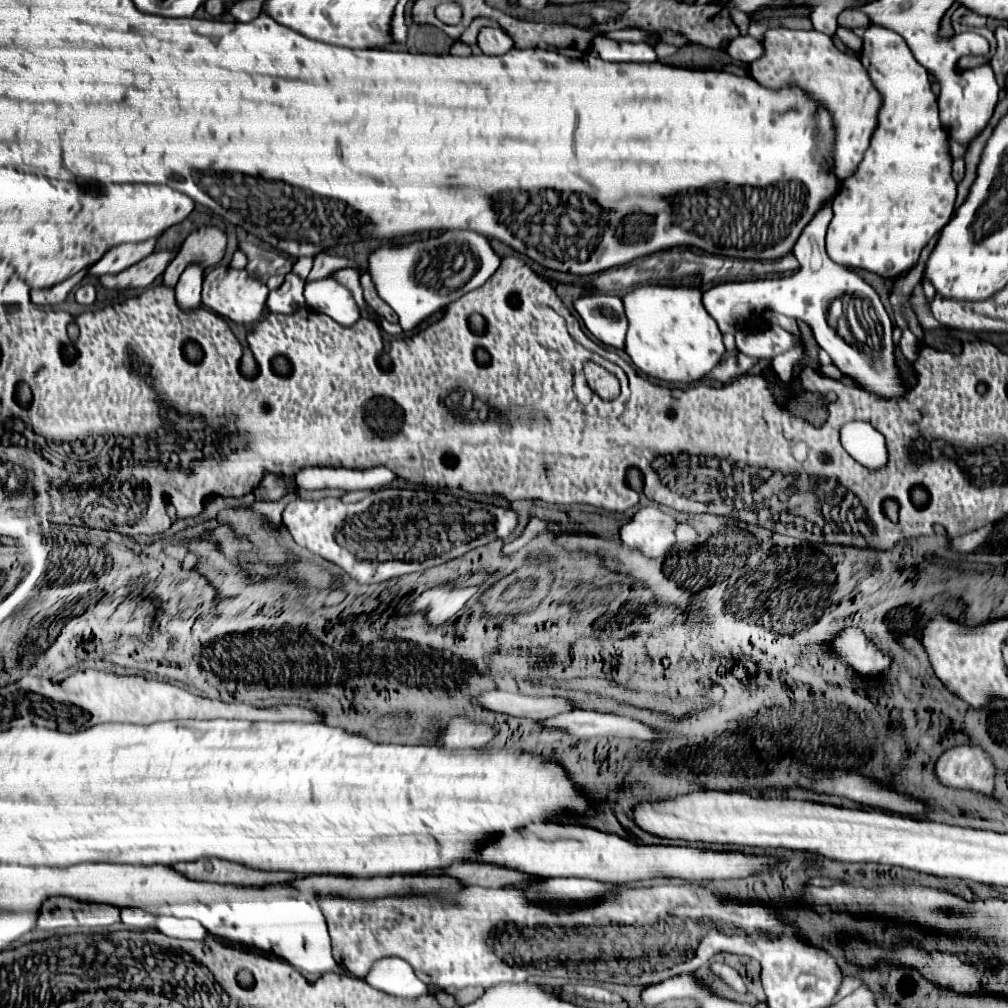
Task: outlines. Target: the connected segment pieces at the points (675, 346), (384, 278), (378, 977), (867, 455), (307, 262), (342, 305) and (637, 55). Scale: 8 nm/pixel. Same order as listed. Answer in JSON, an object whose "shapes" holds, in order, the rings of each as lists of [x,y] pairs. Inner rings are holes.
{"shapes":[[[[638,286],[622,298],[630,322],[624,350],[636,368],[666,382],[688,384],[700,380],[722,360],[726,352],[722,332],[702,310],[700,298],[702,292],[696,288],[668,286]]],[[[448,230],[440,236],[416,240],[406,246],[386,244],[368,256],[368,274],[372,276],[378,296],[400,316],[404,332],[414,330],[422,320],[458,300],[468,290],[480,288],[498,266],[500,258],[490,248],[488,240],[470,230]]],[[[386,958],[376,962],[365,981],[372,988],[396,998],[420,998],[428,992],[428,986],[420,982],[414,970],[400,958]]],[[[852,421],[840,430],[844,450],[868,470],[882,470],[888,464],[886,438],[865,421]]],[[[301,257],[299,260],[293,265],[293,272],[300,276],[303,280],[306,280],[312,265],[313,258],[311,257]]],[[[336,280],[306,282],[304,296],[308,306],[322,314],[328,314],[342,326],[350,326],[360,318],[360,308],[352,300],[352,294]]],[[[596,36],[592,48],[598,50],[600,58],[606,62],[656,62],[656,52],[646,42],[630,44]]]]}

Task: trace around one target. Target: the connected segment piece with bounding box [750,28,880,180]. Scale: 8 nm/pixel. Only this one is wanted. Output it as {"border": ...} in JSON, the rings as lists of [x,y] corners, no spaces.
{"border":[[[776,28],[766,32],[764,56],[750,64],[750,76],[770,90],[798,86],[816,104],[826,106],[834,122],[834,174],[840,180],[854,174],[866,146],[870,144],[870,134],[874,132],[880,106],[880,94],[874,90],[858,54],[842,54],[830,36],[816,30],[804,32]]]}

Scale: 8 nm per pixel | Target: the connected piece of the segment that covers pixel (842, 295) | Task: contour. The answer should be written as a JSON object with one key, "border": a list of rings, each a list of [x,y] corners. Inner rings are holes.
{"border":[[[832,198],[824,202],[824,206],[814,214],[808,226],[802,230],[800,238],[796,240],[792,254],[800,262],[800,270],[788,278],[778,280],[758,280],[758,284],[766,282],[766,306],[778,314],[804,320],[810,324],[814,338],[820,348],[828,352],[832,364],[848,378],[852,378],[862,390],[870,394],[878,394],[880,398],[902,398],[908,388],[896,366],[894,356],[894,342],[892,342],[892,320],[888,318],[878,294],[870,284],[866,284],[858,274],[852,270],[832,262],[824,248],[824,238],[828,224],[832,220]],[[812,254],[822,256],[822,266],[812,270],[810,258]],[[840,302],[844,306],[844,320],[846,326],[838,328],[838,324],[830,318],[832,306]]]}

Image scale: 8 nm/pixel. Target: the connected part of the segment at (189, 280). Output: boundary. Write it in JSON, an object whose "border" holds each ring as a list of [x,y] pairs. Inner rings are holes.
{"border":[[[188,266],[186,272],[182,272],[178,284],[174,286],[176,304],[180,310],[196,310],[202,306],[200,302],[200,290],[202,290],[202,278],[204,270],[198,266]]]}

